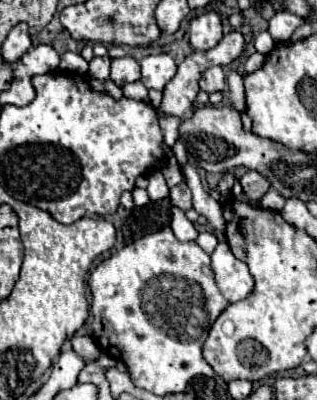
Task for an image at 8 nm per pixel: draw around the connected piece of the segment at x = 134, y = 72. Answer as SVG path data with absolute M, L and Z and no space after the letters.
M125 56L125 58L113 58L111 60L111 76L109 76L117 86L123 86L127 82L135 82L141 78L141 66L135 58Z

